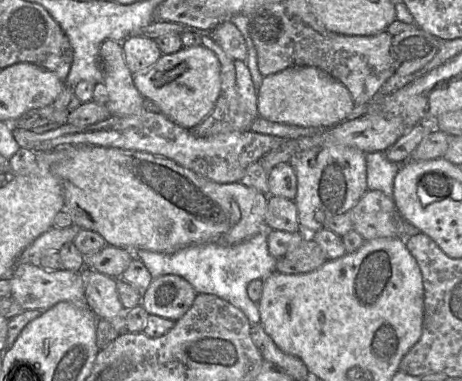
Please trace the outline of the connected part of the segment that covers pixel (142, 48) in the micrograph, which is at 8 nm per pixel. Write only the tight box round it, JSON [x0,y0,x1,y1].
[122,34,162,74]

